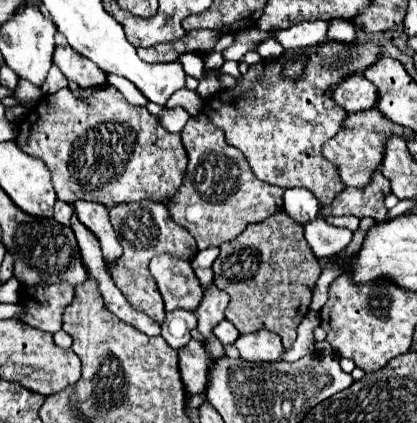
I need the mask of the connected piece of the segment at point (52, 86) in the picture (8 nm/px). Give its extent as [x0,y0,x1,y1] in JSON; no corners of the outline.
[42,66,66,94]

